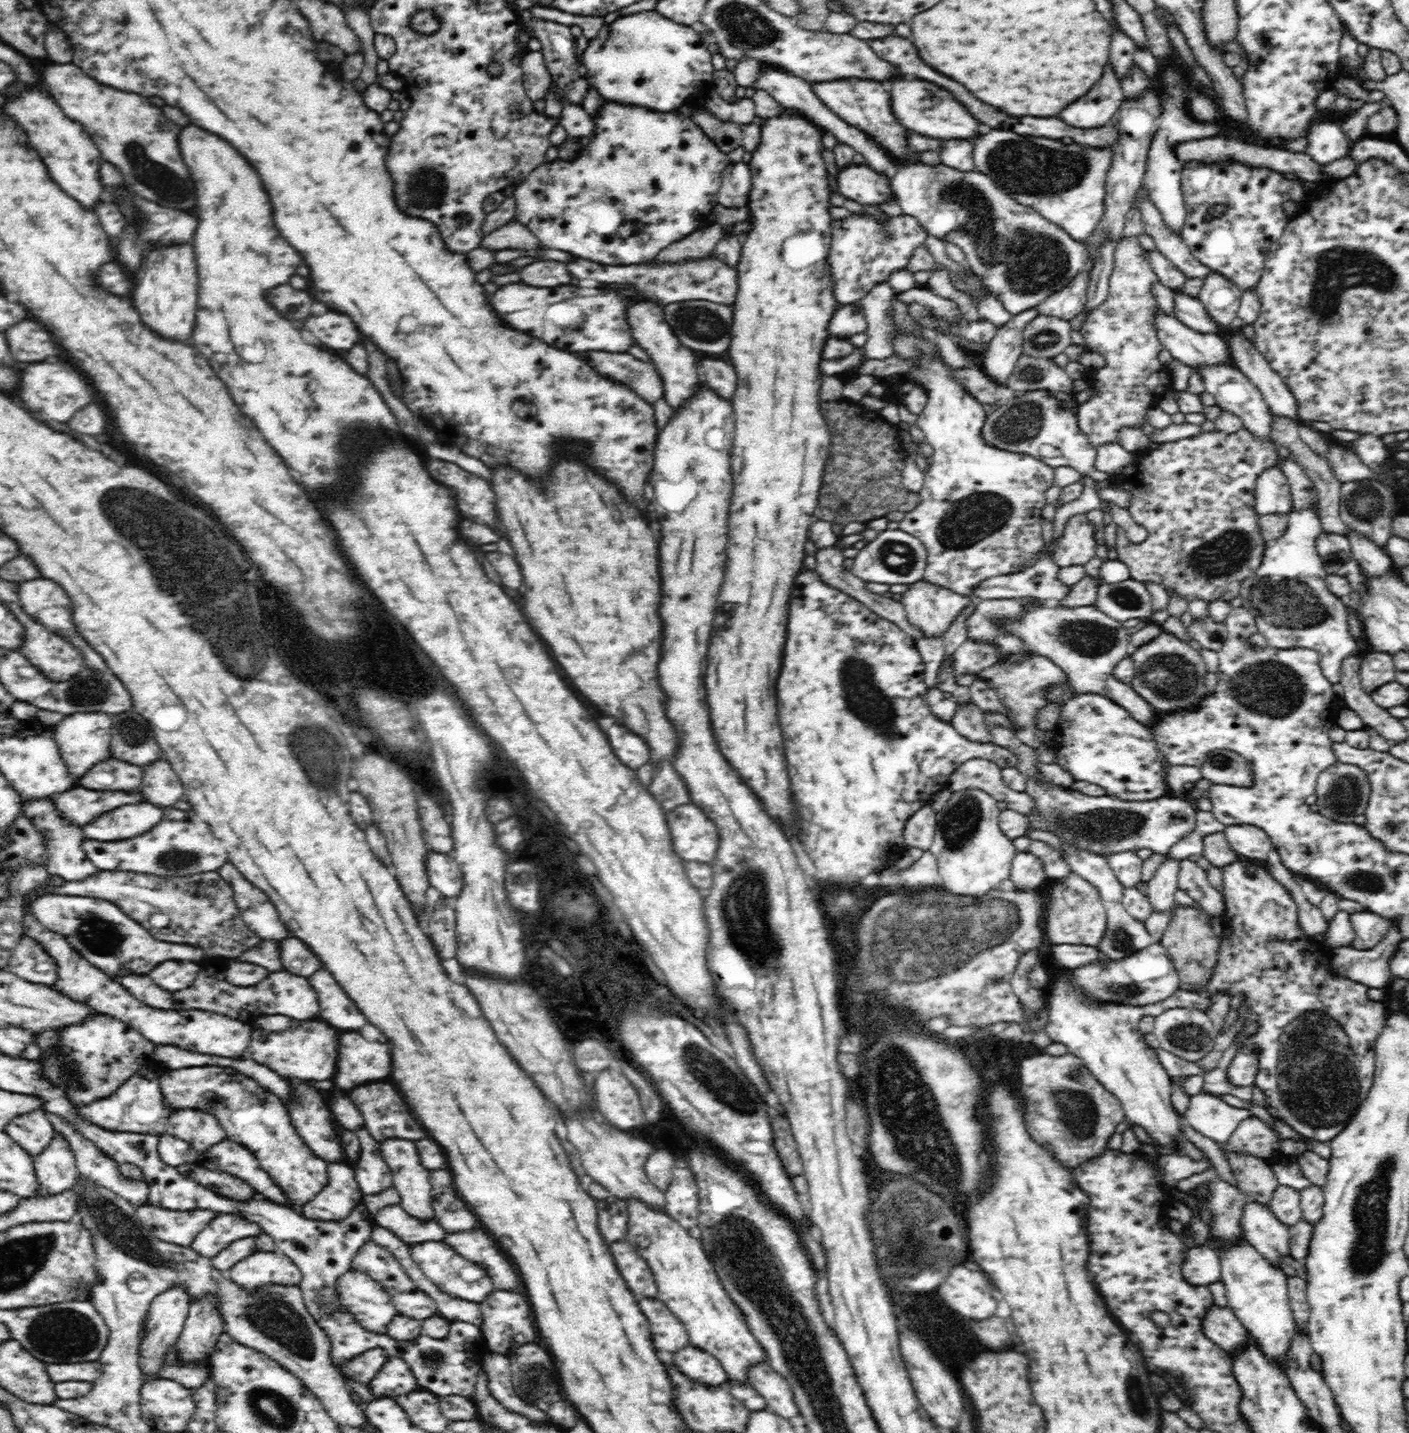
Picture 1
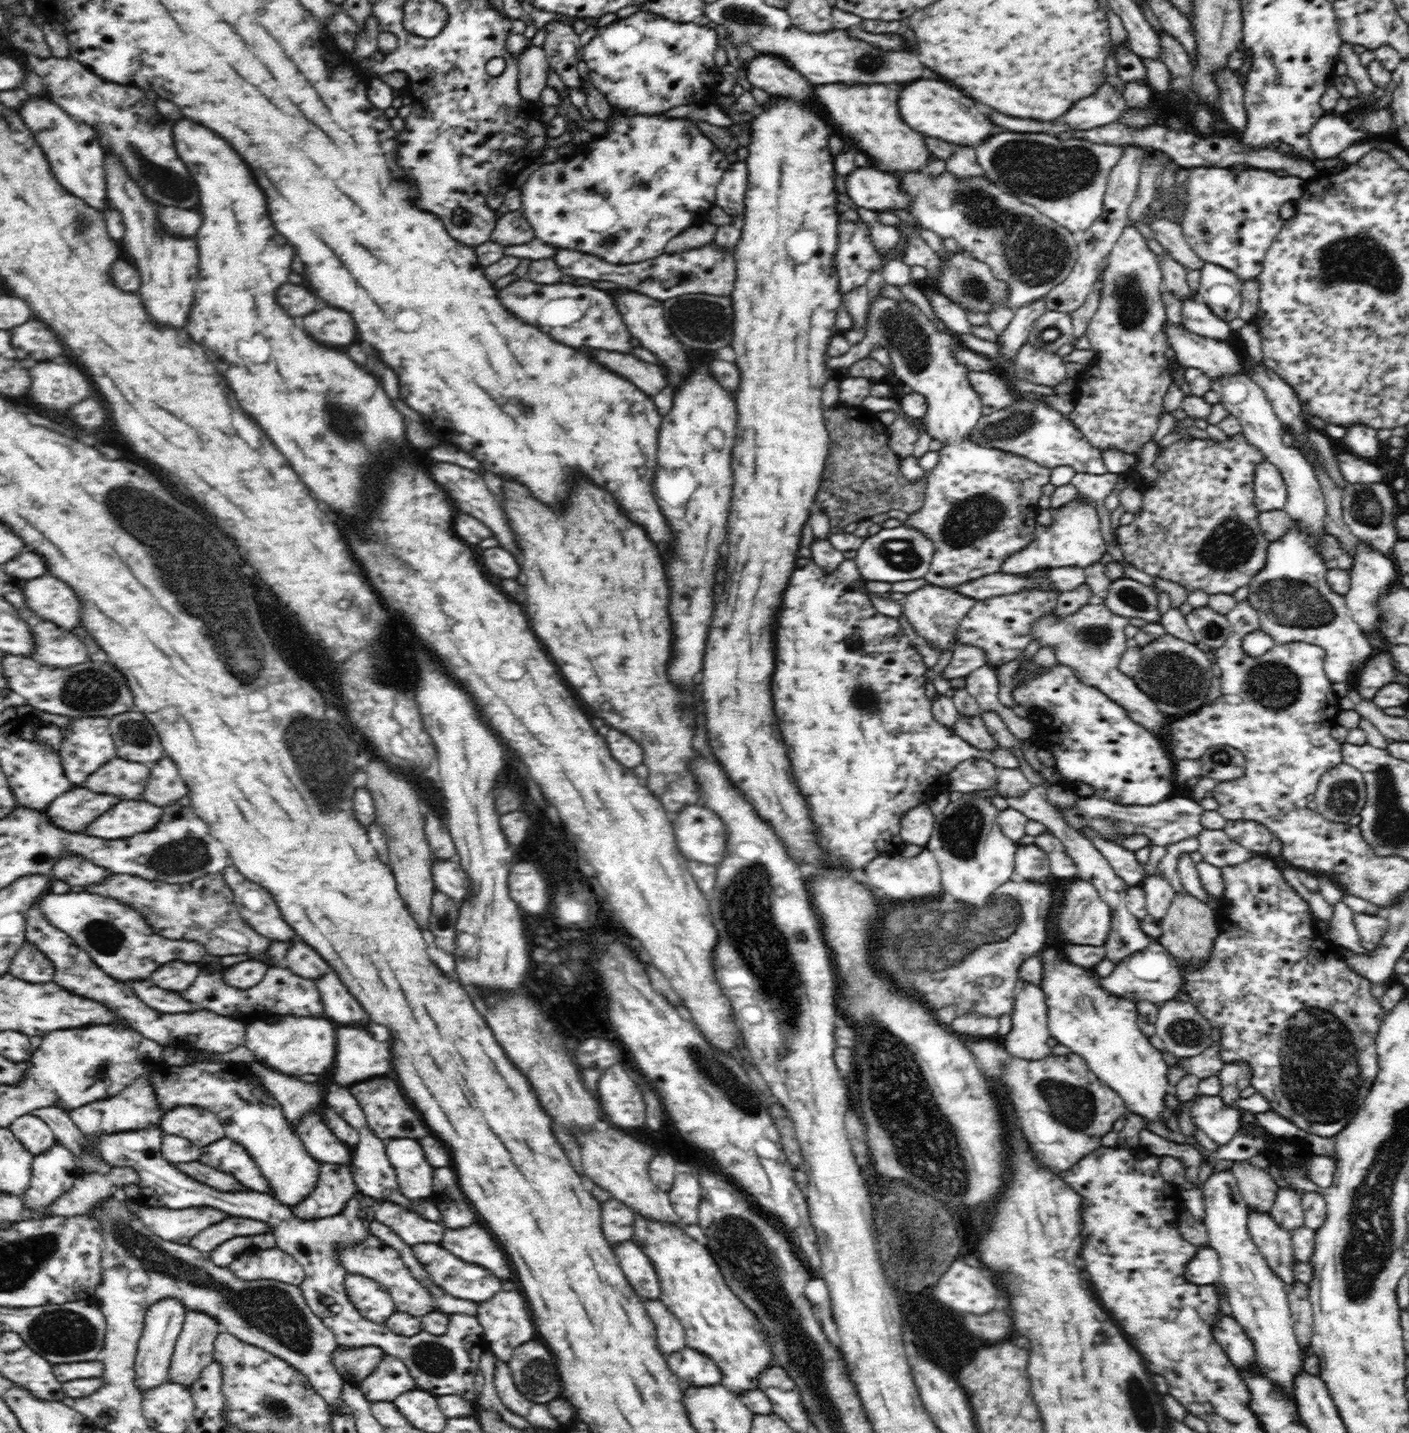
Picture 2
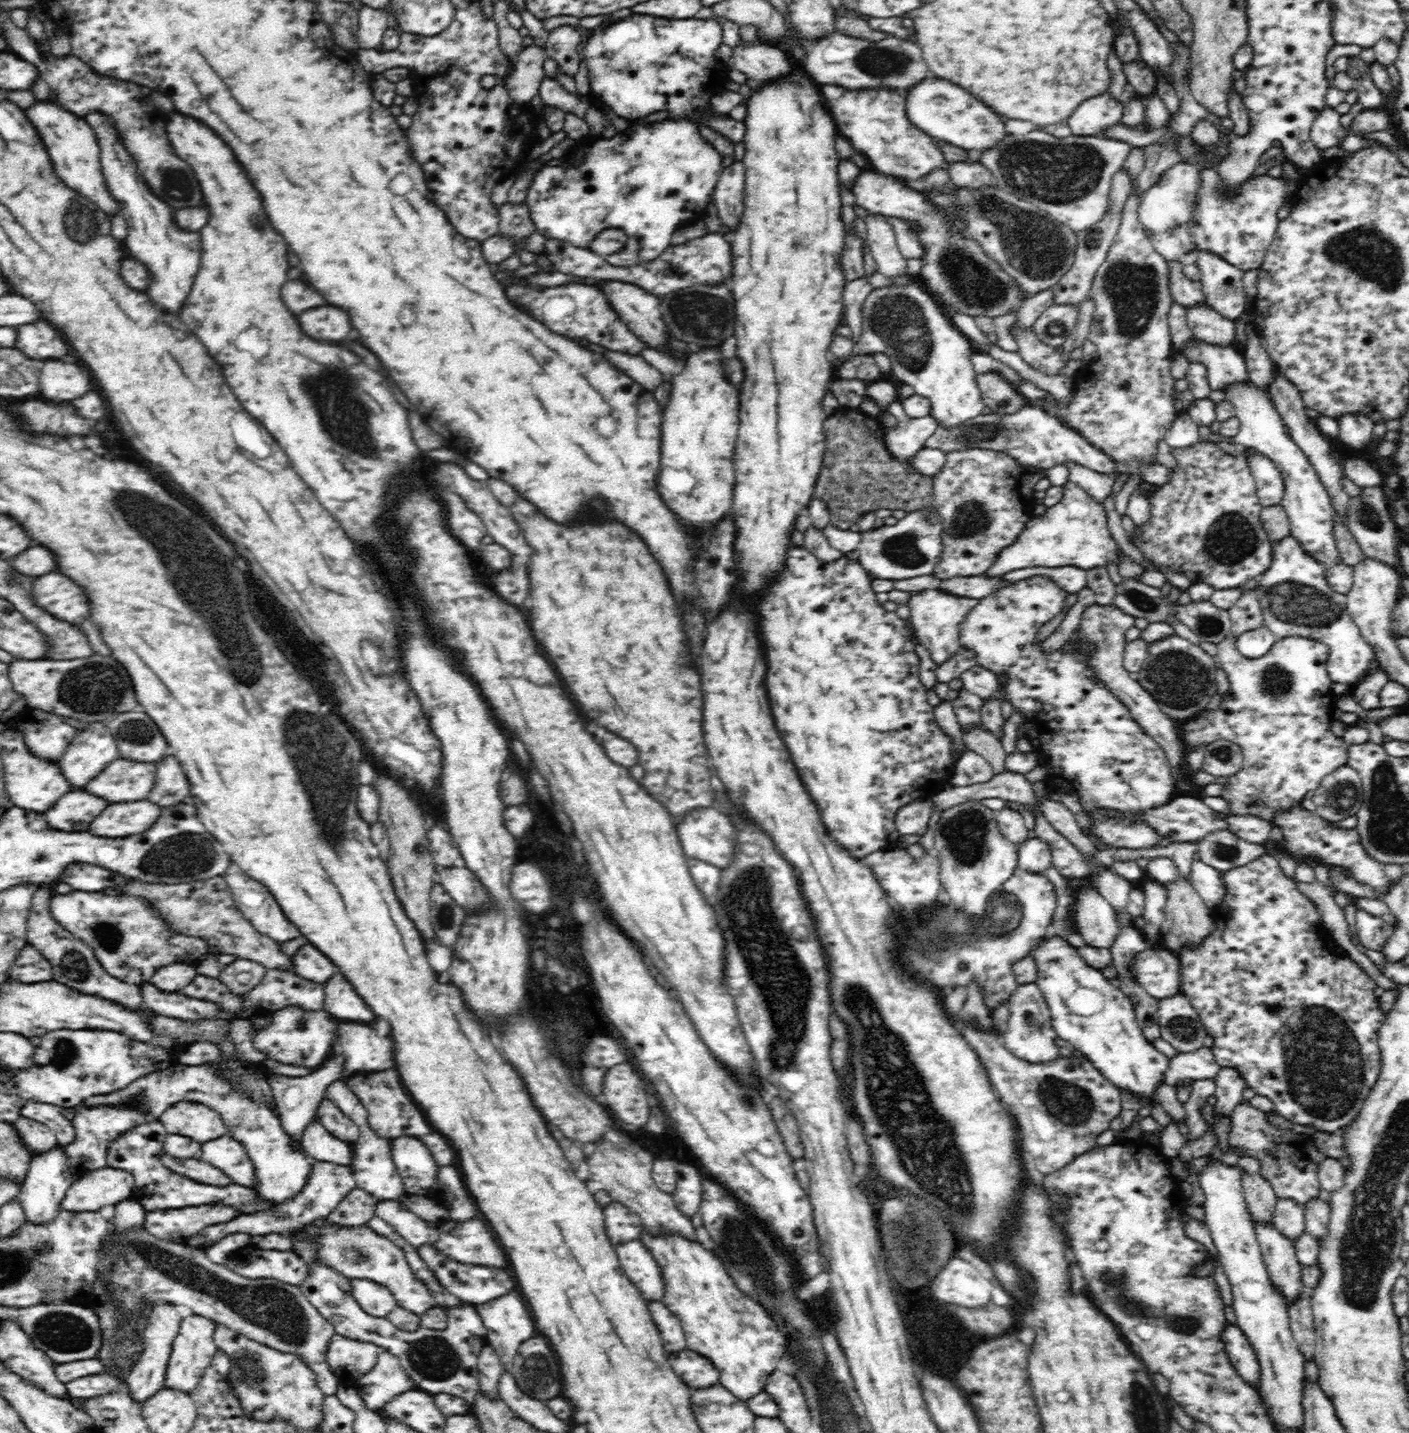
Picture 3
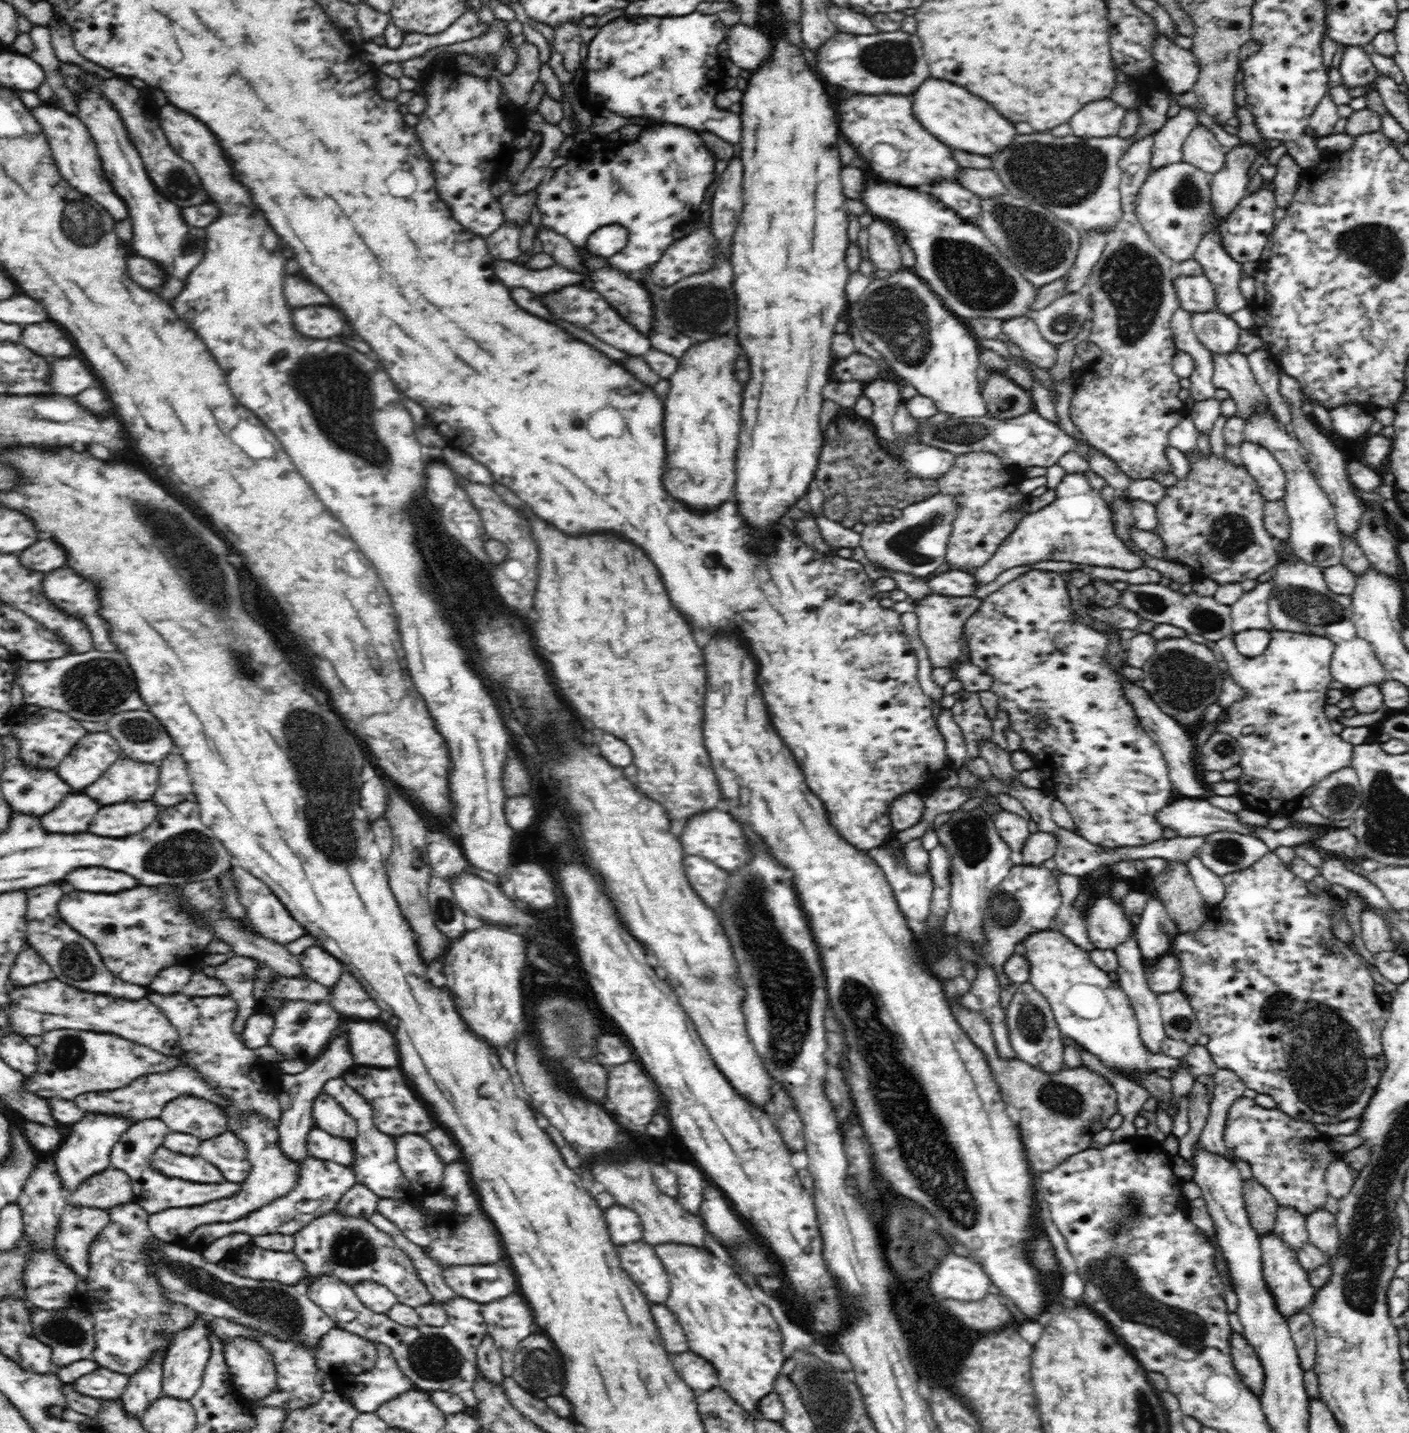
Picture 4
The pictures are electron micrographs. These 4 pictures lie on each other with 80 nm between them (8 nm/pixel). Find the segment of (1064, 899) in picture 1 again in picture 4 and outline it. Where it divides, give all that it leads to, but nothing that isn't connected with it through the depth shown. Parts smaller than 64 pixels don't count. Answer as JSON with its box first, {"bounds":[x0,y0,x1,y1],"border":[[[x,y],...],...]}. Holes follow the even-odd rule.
{"bounds":[1083,897,1135,950],"border":[[[1094,897],[1083,910],[1090,942],[1099,950],[1114,950],[1134,936],[1135,926],[1122,905],[1108,897]]]}

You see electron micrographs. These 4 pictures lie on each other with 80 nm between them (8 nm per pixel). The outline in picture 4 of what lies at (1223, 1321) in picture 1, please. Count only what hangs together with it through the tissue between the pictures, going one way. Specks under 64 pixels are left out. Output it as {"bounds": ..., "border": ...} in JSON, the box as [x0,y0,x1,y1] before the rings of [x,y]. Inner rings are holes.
{"bounds":[1229,1331,1265,1397],"border":[[[1232,1331],[1229,1343],[1231,1357],[1242,1382],[1254,1395],[1260,1397],[1264,1388],[1265,1374],[1254,1347],[1236,1331]]]}

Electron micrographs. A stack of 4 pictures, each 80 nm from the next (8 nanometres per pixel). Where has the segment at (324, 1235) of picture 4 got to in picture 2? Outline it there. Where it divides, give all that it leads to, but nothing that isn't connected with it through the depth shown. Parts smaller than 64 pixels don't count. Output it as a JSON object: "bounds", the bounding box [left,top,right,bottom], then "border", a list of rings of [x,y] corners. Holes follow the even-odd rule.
{"bounds":[336,1234,436,1317],"border":[[[370,1234],[362,1242],[356,1242],[354,1246],[340,1248],[340,1250],[336,1250],[336,1253],[338,1253],[338,1259],[346,1268],[347,1273],[364,1275],[378,1281],[391,1294],[396,1305],[396,1311],[421,1317],[436,1308],[434,1298],[413,1277],[410,1269],[401,1260],[399,1252],[389,1244],[384,1244],[374,1234]]]}

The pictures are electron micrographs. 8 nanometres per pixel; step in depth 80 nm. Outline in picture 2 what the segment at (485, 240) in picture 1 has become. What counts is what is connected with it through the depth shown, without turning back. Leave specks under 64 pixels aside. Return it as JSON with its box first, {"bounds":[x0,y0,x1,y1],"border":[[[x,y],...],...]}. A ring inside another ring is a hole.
{"bounds":[490,209,535,247],"border":[[[521,209],[506,212],[497,219],[490,235],[490,241],[504,247],[528,244],[534,240],[535,232],[530,223],[521,215]]]}

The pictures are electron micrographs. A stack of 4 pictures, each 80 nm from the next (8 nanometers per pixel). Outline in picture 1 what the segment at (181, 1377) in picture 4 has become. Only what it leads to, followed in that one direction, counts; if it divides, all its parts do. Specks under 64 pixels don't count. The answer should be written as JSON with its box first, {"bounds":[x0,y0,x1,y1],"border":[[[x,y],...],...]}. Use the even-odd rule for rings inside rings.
{"bounds":[175,1293,225,1363],"border":[[[210,1293],[196,1297],[190,1303],[184,1328],[175,1344],[180,1363],[208,1362],[209,1356],[214,1352],[218,1338],[225,1332],[224,1320],[222,1320],[218,1306],[220,1306],[218,1297],[210,1295]]]}

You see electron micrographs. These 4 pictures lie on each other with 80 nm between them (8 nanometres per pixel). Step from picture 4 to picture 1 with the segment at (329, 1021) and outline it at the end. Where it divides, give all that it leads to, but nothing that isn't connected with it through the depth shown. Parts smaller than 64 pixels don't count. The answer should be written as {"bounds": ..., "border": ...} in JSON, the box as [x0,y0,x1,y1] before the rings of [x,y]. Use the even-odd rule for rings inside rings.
{"bounds":[250,1018,338,1080],"border":[[[312,1018],[298,1021],[294,1030],[290,1032],[274,1032],[274,1034],[264,1034],[261,1028],[251,1030],[252,1042],[250,1042],[250,1059],[258,1064],[266,1066],[283,1077],[292,1080],[330,1080],[333,1078],[337,1068],[338,1058],[338,1032],[334,1027],[330,1028],[325,1021]]]}

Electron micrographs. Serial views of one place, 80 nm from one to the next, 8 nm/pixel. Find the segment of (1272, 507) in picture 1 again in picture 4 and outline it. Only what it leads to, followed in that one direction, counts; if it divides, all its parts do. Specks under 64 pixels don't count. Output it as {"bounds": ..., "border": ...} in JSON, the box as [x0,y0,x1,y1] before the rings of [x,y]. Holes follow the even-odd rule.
{"bounds":[1240,442,1286,502],"border":[[[1242,442],[1240,455],[1263,499],[1268,502],[1282,499],[1286,490],[1285,473],[1274,455],[1270,455],[1268,448]]]}

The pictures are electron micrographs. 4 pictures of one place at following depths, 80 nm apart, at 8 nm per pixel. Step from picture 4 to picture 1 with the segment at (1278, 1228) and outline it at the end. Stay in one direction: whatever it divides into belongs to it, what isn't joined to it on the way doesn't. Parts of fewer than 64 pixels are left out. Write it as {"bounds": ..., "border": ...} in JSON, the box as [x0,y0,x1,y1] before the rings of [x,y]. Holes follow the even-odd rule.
{"bounds":[1268,1184,1303,1227],"border":[[[1279,1184],[1268,1207],[1280,1222],[1289,1227],[1303,1220],[1300,1193],[1291,1186]]]}

